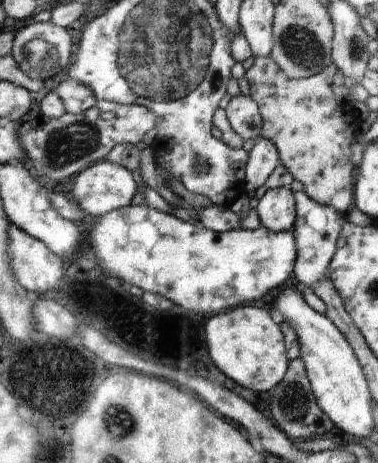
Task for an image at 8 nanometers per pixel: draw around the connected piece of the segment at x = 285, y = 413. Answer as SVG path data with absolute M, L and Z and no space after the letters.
M301 358L290 361L286 375L276 387L272 387L272 419L276 421L279 429L289 438L312 440L324 433L328 433L334 424L330 418L320 409L316 396L312 391L304 361Z

